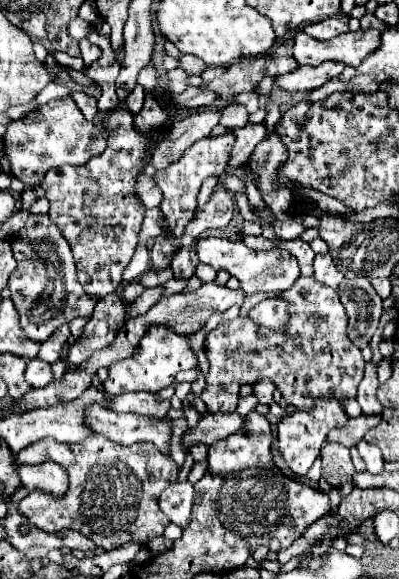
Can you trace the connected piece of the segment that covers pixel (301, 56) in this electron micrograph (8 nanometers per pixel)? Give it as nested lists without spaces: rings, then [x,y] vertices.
[[[358,29],[342,33],[330,41],[316,41],[304,31],[294,35],[294,59],[298,65],[320,65],[324,61],[342,61],[346,65],[358,67],[374,47],[378,47],[376,29]]]

